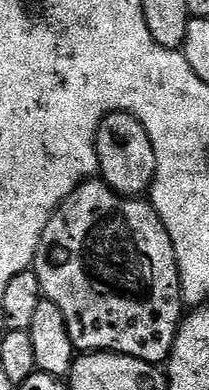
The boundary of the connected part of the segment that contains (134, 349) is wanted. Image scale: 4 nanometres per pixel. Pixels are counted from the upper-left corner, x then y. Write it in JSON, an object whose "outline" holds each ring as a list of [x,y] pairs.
{"outline":[[[88,180],[80,184],[76,190],[52,214],[45,232],[41,236],[41,244],[35,253],[33,269],[37,280],[41,280],[43,297],[48,302],[57,304],[61,308],[61,316],[65,316],[65,324],[69,328],[69,340],[73,340],[76,351],[102,352],[104,354],[124,354],[133,356],[137,360],[145,360],[156,364],[166,363],[171,356],[171,349],[175,343],[175,337],[179,331],[179,324],[185,317],[185,303],[183,301],[183,289],[179,279],[177,268],[177,256],[173,252],[173,240],[169,240],[169,232],[165,224],[159,218],[159,211],[151,206],[142,197],[125,198],[111,189],[102,180]]]}

